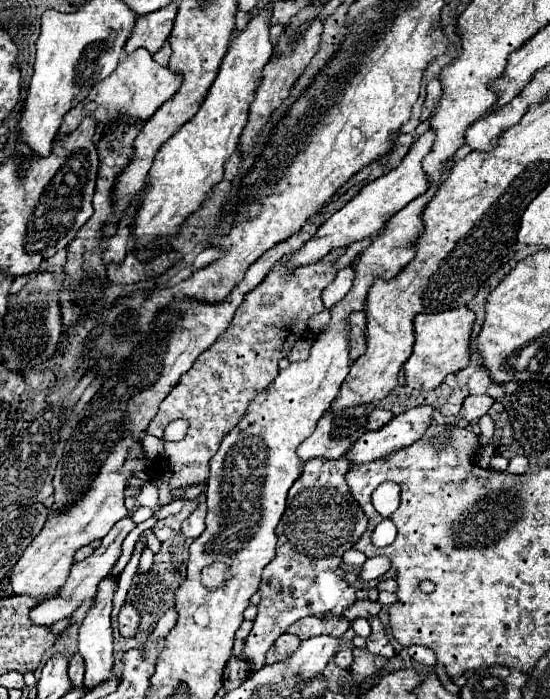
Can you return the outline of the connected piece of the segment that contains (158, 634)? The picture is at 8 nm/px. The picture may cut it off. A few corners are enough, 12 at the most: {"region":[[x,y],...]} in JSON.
{"region":[[174,607],[162,615],[154,633],[146,643],[154,643],[158,639],[164,639],[166,633],[176,623],[176,609]]}

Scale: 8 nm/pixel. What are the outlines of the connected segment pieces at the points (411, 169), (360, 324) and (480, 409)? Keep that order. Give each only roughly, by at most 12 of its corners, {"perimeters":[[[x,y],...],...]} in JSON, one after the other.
{"perimeters":[[[426,131],[402,163],[366,183],[300,251],[288,271],[376,235],[428,189]],[[352,313],[350,359],[366,351],[366,315]],[[470,395],[464,401],[462,417],[478,421],[488,413],[490,395]]]}

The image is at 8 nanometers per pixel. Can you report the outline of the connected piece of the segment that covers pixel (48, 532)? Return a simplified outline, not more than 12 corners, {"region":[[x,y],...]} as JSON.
{"region":[[122,435],[84,497],[50,511],[12,569],[16,595],[54,595],[74,553],[128,511],[148,481],[140,441]]}

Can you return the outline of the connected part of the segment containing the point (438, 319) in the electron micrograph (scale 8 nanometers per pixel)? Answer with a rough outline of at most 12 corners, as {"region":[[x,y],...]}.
{"region":[[420,313],[406,385],[432,391],[470,363],[476,313]]}

